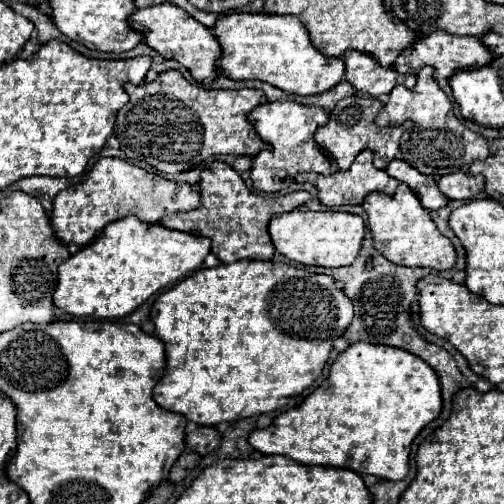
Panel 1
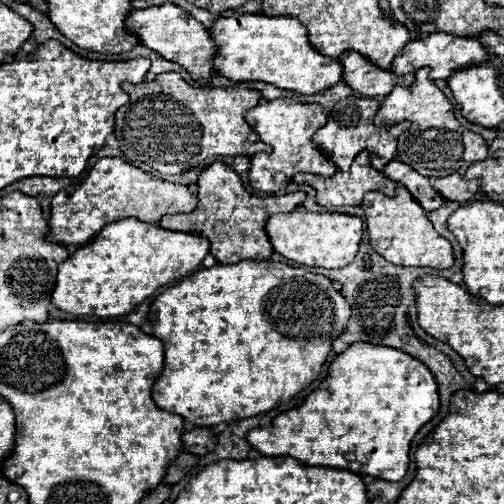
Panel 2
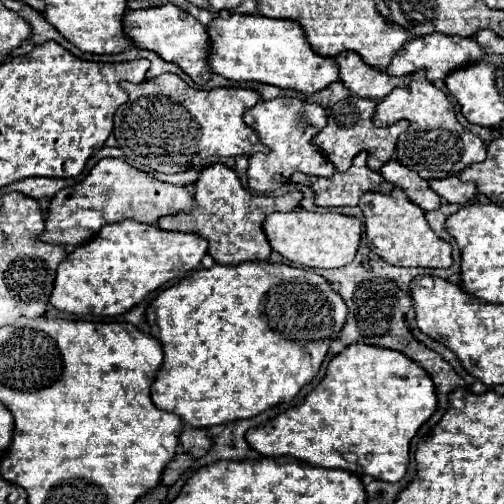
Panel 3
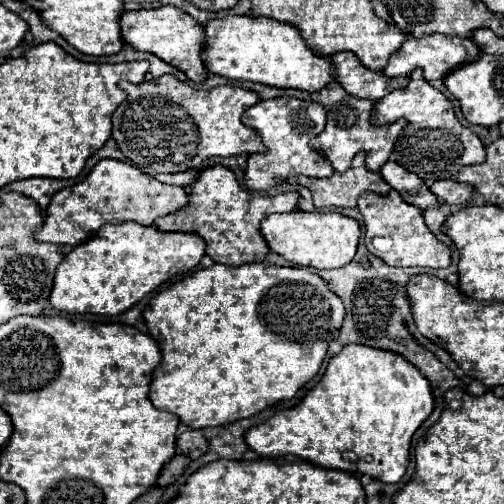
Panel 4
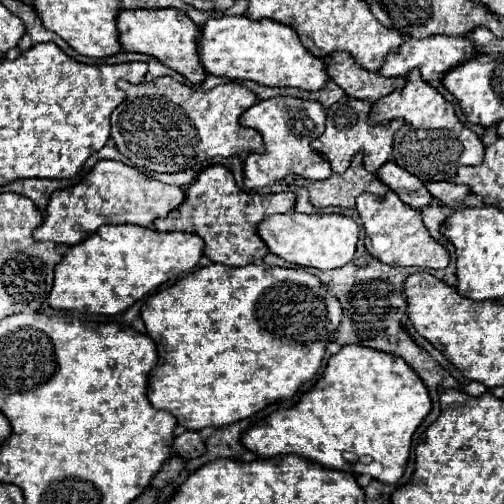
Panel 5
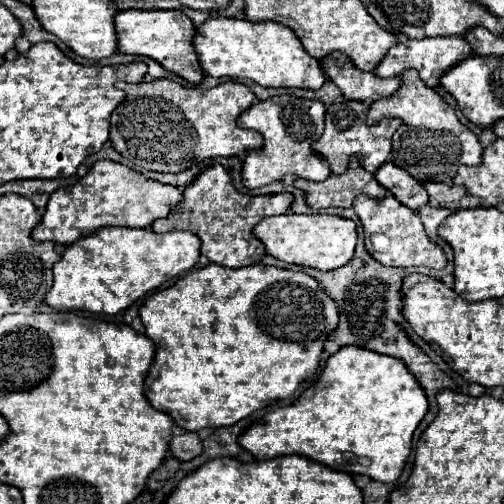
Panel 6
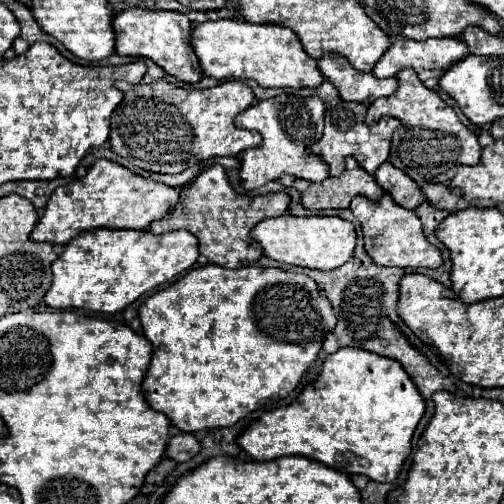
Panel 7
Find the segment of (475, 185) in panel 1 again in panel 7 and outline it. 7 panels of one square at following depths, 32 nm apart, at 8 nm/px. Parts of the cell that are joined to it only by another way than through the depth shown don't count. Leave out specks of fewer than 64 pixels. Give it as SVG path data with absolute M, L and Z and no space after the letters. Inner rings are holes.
M424 184L422 186L422 192L426 196L426 202L434 208L440 208L440 210L456 210L456 202L460 200L460 192L452 192L448 186L444 184Z

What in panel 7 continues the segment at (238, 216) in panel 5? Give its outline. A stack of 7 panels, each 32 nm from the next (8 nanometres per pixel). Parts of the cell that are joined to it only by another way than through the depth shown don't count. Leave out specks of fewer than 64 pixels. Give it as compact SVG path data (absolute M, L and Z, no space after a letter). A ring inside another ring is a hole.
M214 164L198 174L192 182L184 184L180 190L178 204L162 218L148 226L154 234L164 234L172 230L188 230L198 238L200 254L206 256L210 262L224 266L224 268L242 268L256 264L262 256L262 248L250 238L250 230L264 218L280 216L288 210L290 196L286 192L278 194L264 194L264 196L242 196L232 190L224 168Z

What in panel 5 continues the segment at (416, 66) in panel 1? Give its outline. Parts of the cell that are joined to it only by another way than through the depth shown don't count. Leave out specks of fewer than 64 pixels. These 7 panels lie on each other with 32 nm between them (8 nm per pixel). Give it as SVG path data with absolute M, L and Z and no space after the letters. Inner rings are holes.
M402 36L402 44L386 56L386 60L384 60L382 68L378 70L378 74L396 78L396 76L404 76L412 68L418 68L424 82L442 80L442 76L450 68L456 68L464 60L470 60L474 54L476 54L476 50L472 48L472 42L468 38L462 38L462 36L428 36L428 38L422 38L422 40Z

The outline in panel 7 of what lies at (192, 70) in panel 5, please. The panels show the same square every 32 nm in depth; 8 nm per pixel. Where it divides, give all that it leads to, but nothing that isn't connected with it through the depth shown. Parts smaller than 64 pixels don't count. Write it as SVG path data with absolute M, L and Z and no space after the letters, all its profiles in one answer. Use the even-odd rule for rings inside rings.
M128 8L118 12L112 18L114 28L114 52L118 56L142 56L150 58L154 64L164 68L166 74L174 76L178 82L196 84L202 78L202 70L198 58L190 46L192 24L186 14L168 12L168 10L144 10L144 8Z

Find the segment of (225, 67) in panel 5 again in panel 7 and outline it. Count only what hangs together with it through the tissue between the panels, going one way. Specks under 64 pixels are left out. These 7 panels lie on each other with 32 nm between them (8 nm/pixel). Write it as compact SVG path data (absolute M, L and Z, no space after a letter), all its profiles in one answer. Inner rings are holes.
M208 20L194 26L190 44L200 60L200 68L206 76L216 80L256 80L262 88L316 88L322 84L322 74L316 68L316 60L310 58L292 30L274 24L248 24L242 20Z

